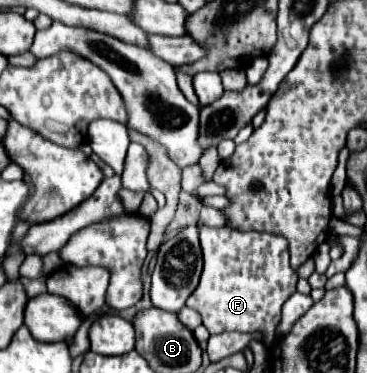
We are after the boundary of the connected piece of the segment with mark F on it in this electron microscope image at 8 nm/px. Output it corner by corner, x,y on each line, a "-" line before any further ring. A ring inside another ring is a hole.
198,221
198,231
204,253
204,271
186,305
202,315
202,323
212,335
226,331
264,331
266,343
270,343
270,319
274,317
274,321
278,319
280,323
282,306
296,293
298,273
290,266
288,241
276,233
238,231
228,225
216,229
202,221
-
278,273
282,273
282,281
278,281

